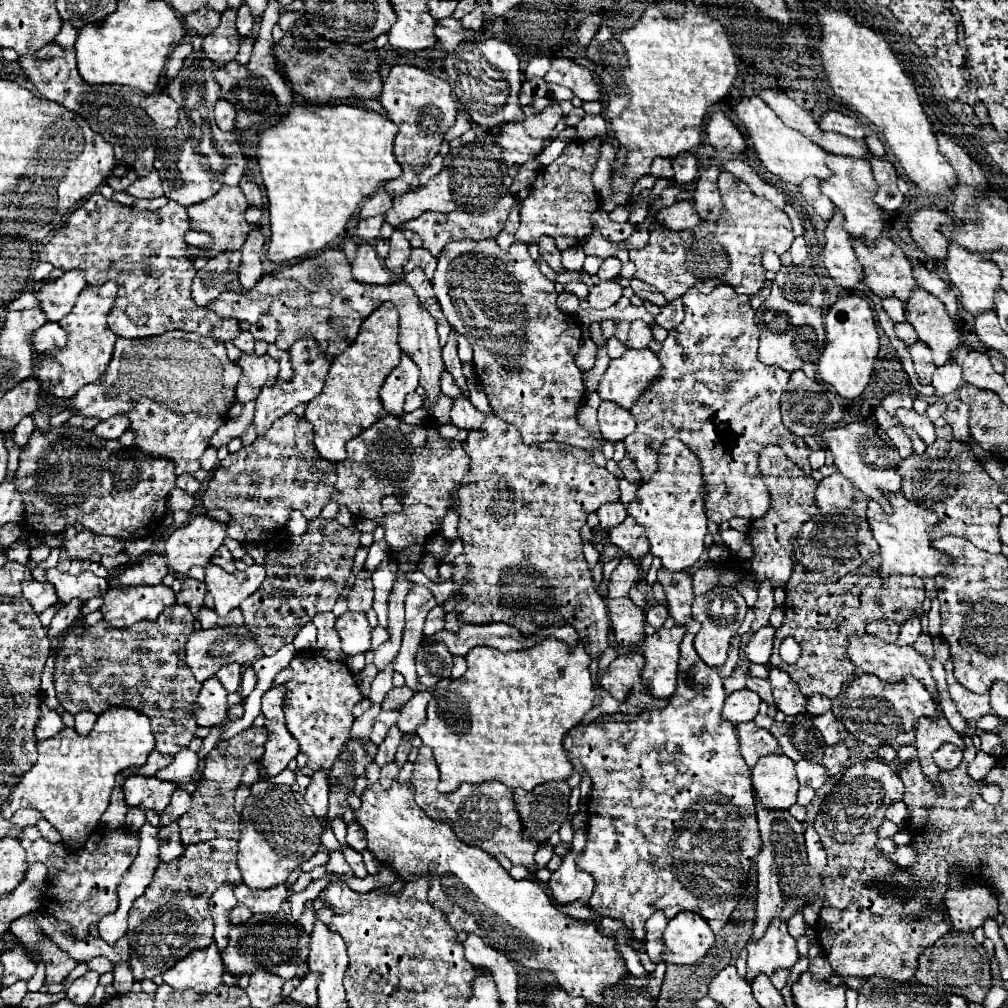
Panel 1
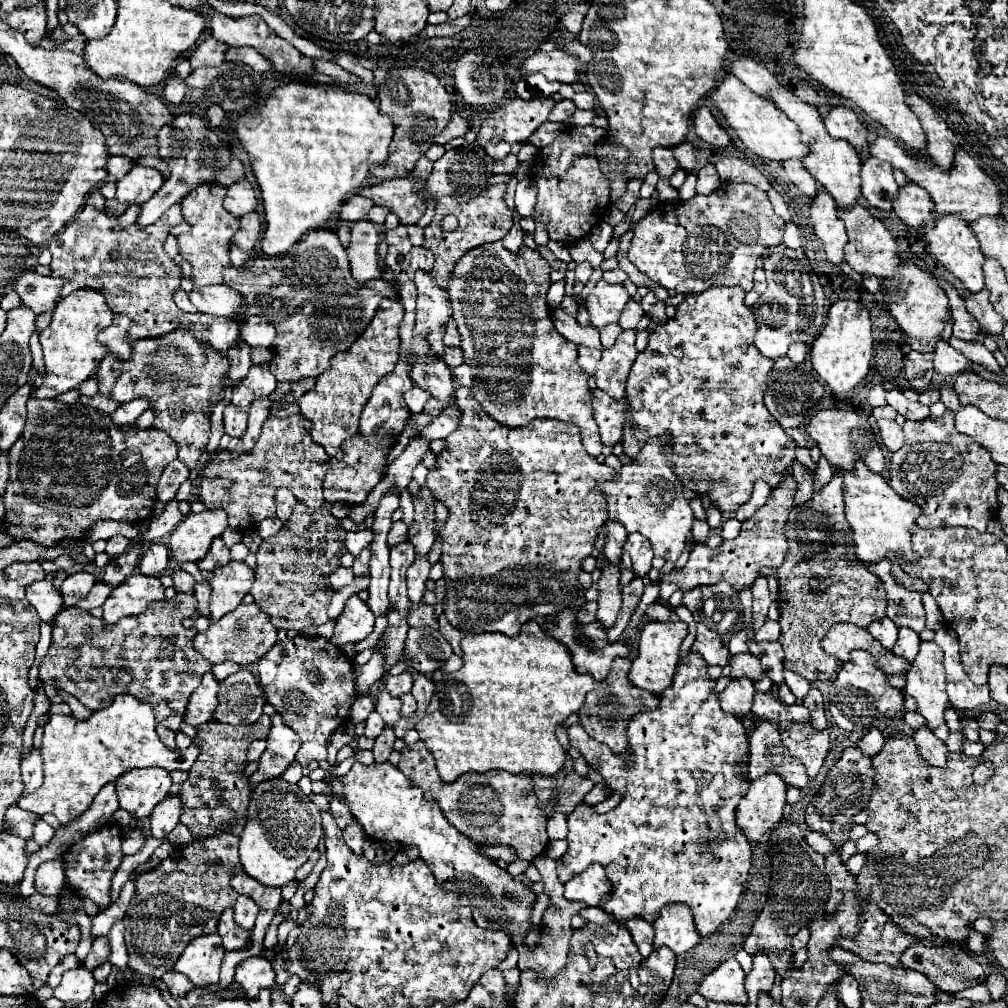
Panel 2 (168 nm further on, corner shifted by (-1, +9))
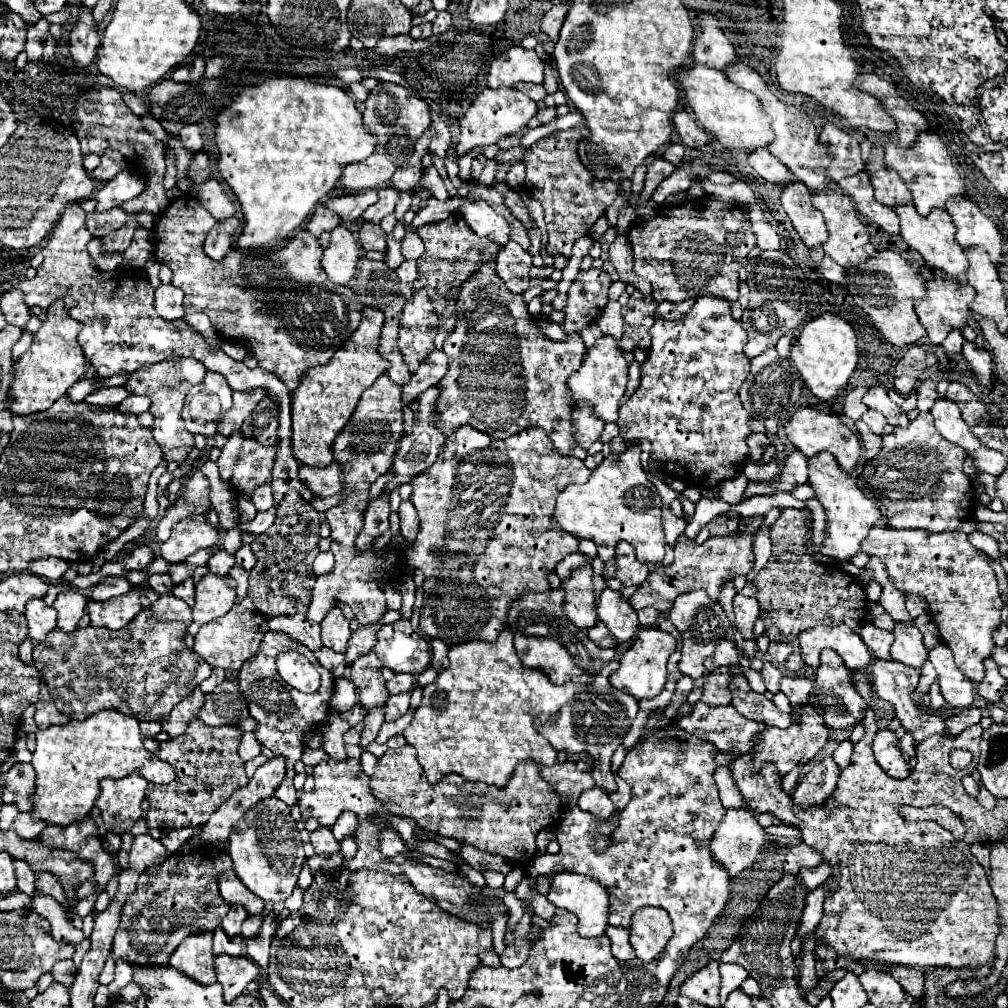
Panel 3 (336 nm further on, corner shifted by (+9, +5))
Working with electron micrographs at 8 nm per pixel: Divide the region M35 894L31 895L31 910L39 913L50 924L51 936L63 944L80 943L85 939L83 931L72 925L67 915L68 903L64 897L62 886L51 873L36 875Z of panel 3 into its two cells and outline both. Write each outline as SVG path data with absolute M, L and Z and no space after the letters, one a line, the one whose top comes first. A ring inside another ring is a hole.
M40 873L36 875L35 892L40 896L52 896L62 907L67 908L68 903L64 897L62 886L51 873Z
M37 893L31 895L30 909L47 919L52 930L51 936L55 941L76 946L85 939L83 931L72 925L67 908L62 907L52 896L40 896Z

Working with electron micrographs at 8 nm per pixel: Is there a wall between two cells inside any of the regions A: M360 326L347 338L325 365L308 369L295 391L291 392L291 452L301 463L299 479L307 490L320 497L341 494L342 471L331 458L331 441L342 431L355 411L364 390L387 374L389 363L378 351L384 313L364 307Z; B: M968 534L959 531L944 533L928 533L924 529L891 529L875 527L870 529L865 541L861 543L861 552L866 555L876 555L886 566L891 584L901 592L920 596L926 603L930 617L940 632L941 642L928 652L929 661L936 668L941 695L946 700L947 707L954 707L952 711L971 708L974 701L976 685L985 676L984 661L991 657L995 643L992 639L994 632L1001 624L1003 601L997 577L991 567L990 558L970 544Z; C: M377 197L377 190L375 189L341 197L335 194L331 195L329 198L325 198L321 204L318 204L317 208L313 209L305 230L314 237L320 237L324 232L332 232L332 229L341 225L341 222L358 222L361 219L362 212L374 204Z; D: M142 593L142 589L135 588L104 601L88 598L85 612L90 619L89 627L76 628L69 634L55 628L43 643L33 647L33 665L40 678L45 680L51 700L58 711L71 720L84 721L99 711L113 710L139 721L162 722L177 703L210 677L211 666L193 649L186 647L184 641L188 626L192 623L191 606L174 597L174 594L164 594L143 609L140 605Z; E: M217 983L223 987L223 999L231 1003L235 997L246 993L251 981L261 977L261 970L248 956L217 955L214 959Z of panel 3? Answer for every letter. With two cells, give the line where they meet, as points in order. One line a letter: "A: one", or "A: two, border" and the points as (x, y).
A: two, border (332, 462), (322, 467), (301, 465)
B: two, border (941, 642), (951, 650), (957, 668), (975, 685)
C: two, border (321, 203), (329, 208), (341, 221)
D: two, border (143, 611), (115, 631), (109, 628), (90, 626)
E: one

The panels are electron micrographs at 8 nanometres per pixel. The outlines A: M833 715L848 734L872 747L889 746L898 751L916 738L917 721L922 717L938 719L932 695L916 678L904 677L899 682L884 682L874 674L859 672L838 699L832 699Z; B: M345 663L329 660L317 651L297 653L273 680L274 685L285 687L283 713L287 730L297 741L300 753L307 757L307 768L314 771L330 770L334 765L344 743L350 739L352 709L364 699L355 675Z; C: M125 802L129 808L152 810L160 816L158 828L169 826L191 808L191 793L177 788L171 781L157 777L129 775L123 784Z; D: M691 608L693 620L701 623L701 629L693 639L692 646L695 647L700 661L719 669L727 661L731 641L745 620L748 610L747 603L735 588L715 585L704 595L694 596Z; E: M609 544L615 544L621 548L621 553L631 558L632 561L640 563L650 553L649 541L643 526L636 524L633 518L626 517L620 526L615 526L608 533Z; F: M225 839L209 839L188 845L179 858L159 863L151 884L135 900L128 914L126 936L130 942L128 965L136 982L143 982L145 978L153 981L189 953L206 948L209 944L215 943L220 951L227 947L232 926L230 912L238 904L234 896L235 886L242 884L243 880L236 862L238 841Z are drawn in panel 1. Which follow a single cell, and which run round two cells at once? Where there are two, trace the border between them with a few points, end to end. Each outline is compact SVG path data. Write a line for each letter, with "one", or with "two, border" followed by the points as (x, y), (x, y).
A: one
B: one
C: two, border (177, 788), (171, 794), (165, 808), (159, 815)
D: one
E: one
F: two, border (236, 884), (224, 882), (210, 896), (209, 910), (213, 921), (214, 942)

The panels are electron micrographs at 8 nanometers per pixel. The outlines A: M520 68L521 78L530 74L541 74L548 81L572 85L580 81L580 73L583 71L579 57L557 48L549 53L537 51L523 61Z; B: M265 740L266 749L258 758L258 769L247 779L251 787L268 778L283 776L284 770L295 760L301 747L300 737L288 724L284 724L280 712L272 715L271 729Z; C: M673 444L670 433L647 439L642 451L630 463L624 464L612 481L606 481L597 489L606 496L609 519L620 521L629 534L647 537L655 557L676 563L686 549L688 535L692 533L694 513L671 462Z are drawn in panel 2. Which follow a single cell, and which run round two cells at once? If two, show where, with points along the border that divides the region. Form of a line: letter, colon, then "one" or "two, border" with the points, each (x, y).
A: one
B: one
C: one

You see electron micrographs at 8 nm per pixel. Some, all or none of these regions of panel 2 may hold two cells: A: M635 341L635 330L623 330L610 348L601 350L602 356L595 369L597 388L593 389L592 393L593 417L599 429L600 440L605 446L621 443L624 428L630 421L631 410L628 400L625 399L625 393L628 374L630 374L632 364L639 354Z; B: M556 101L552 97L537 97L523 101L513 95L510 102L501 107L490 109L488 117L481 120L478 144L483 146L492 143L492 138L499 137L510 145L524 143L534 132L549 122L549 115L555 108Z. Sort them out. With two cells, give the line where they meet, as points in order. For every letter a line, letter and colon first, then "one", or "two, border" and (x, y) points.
A: two, border (597, 388), (604, 390), (614, 398), (624, 398)
B: one

